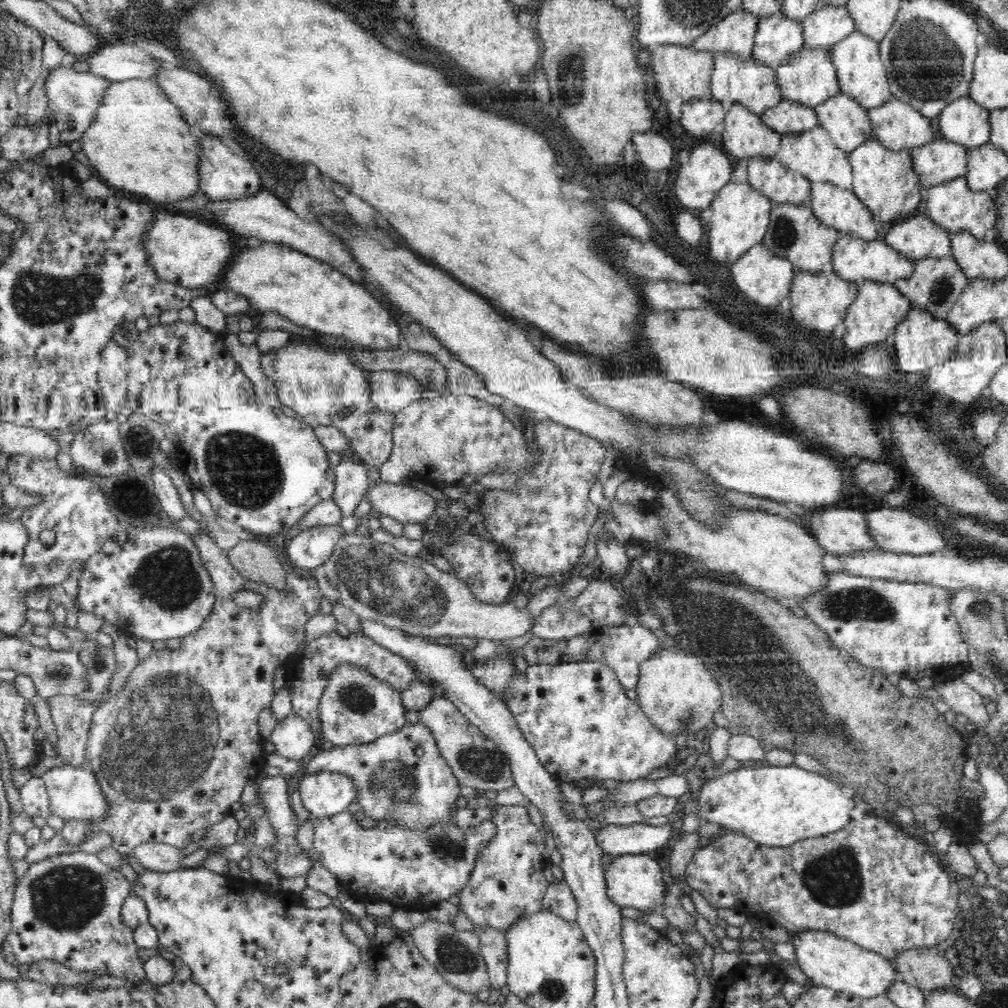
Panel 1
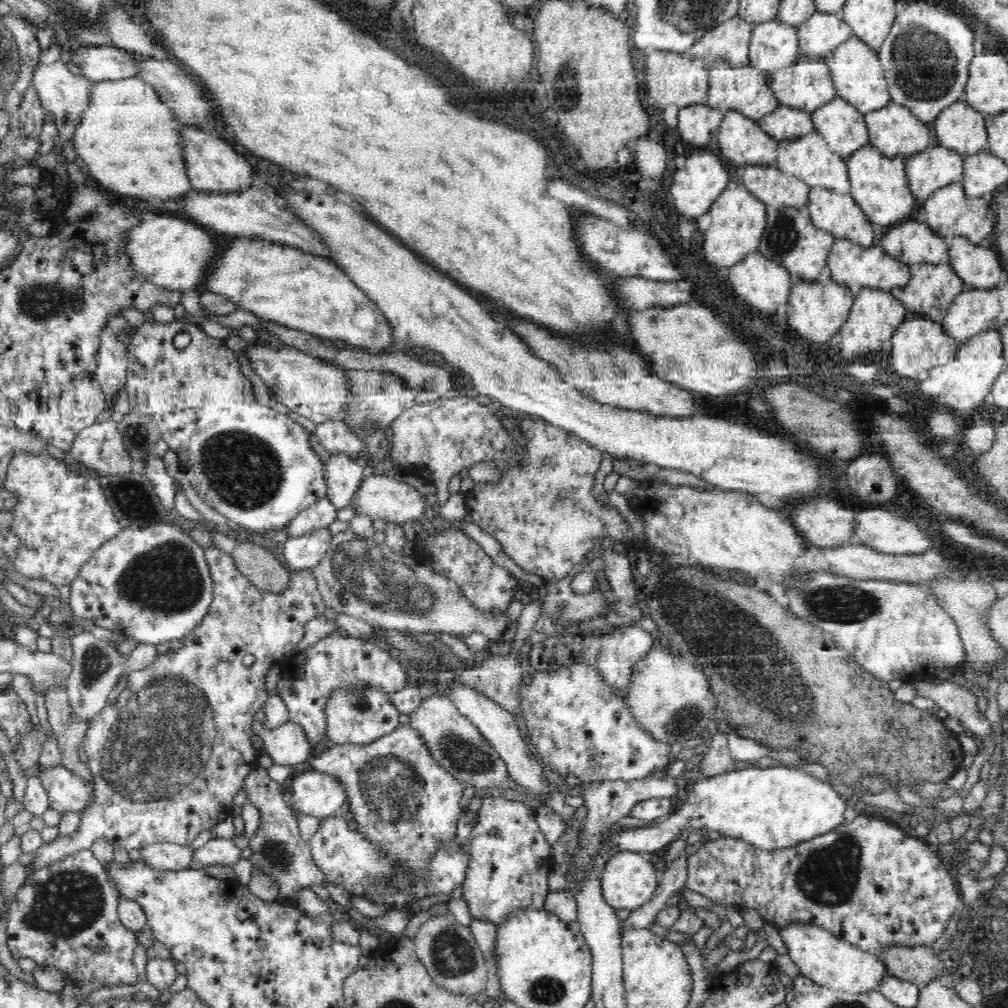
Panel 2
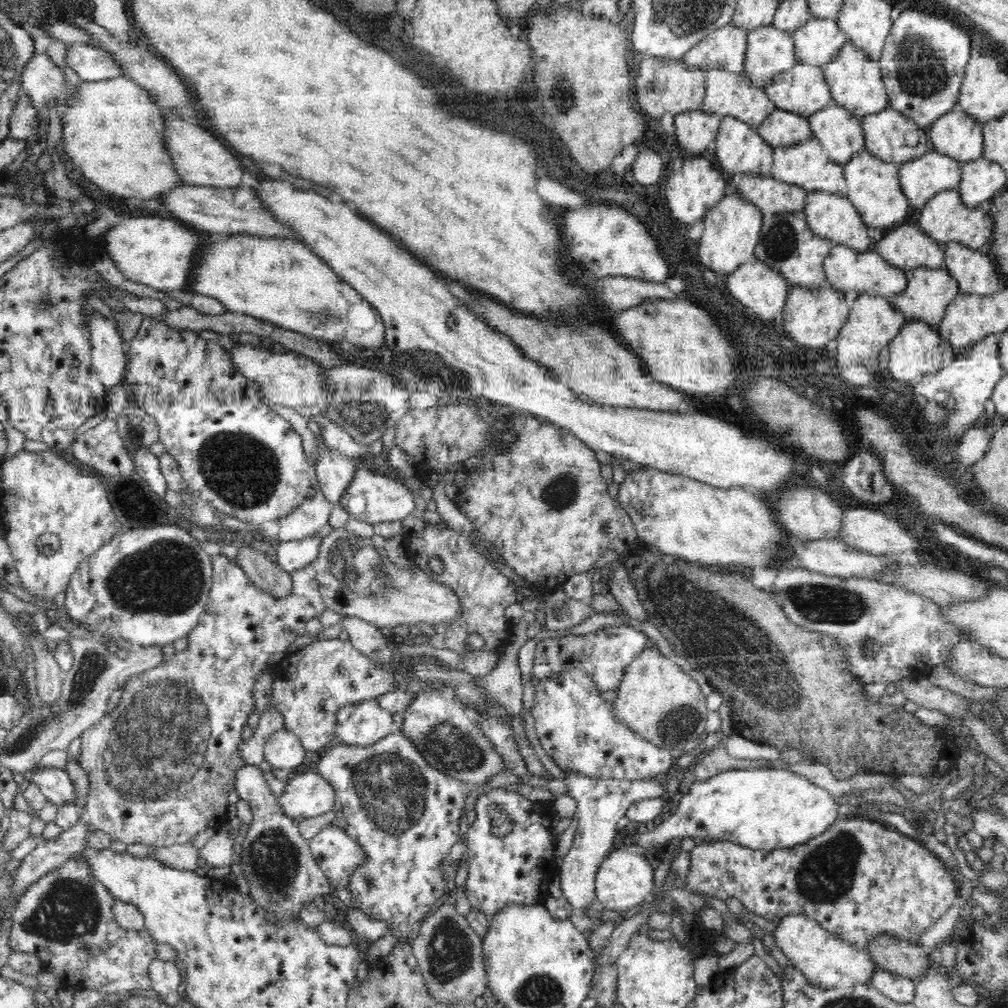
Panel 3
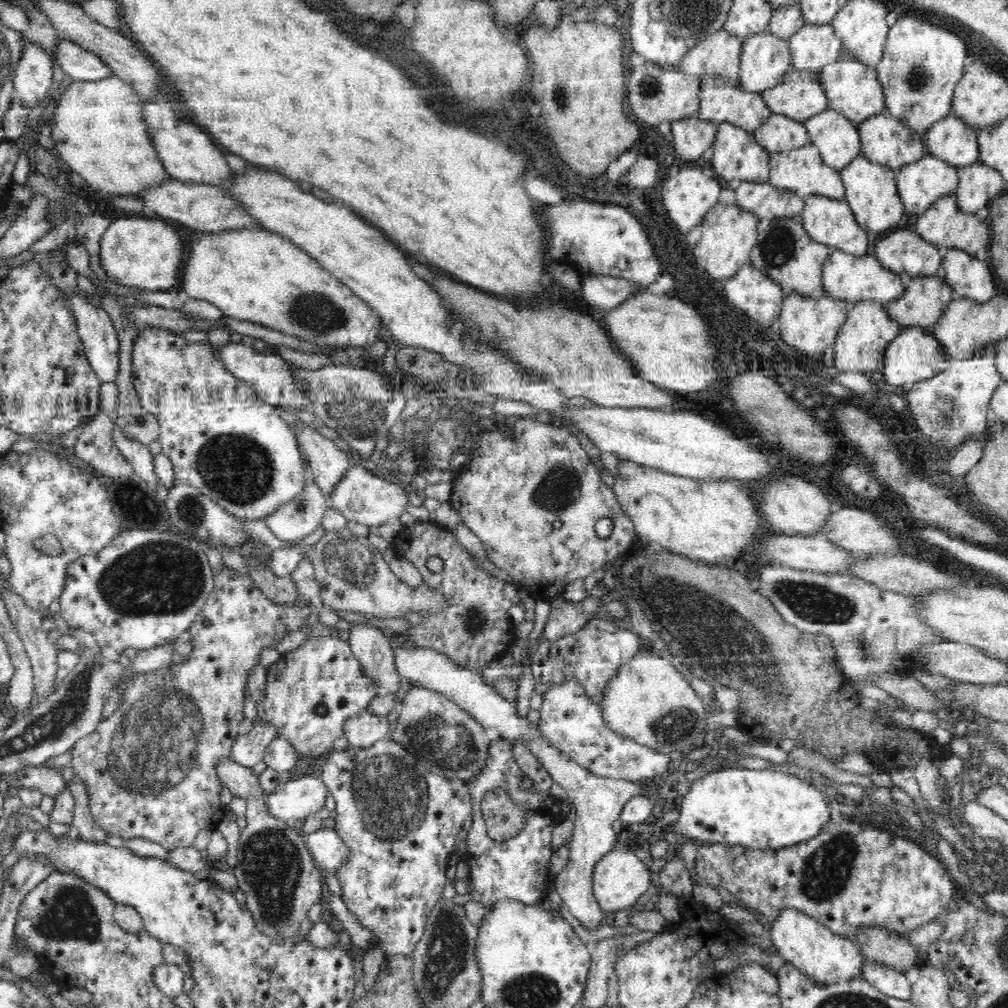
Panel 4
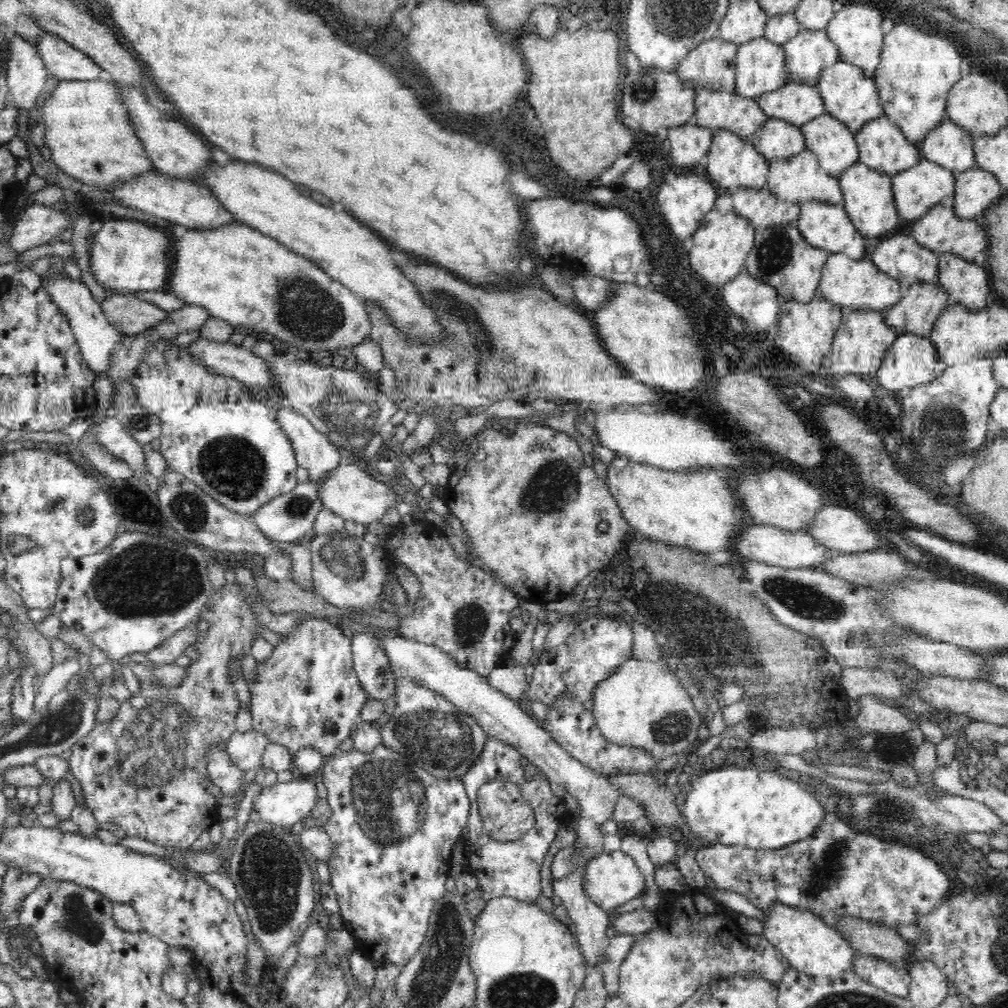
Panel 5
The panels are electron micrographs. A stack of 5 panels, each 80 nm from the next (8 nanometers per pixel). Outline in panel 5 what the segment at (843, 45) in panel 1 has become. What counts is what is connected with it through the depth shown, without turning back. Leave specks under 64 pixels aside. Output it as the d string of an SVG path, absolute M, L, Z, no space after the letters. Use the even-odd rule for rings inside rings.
M839 60L820 72L816 85L824 98L826 113L843 120L855 134L864 124L884 115L878 85L874 77L869 77L862 67Z

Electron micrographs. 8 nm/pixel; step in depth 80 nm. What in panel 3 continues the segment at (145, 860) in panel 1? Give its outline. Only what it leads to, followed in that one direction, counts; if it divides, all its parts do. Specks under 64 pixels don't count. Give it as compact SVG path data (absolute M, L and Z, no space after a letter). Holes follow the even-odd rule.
M169 844L156 847L150 852L152 858L162 866L176 870L194 871L200 866L199 851L192 844Z

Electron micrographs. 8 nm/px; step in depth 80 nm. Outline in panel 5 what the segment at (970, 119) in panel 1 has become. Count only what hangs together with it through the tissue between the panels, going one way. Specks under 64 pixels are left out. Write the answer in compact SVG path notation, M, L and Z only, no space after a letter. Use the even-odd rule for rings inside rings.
M950 118L930 130L919 145L922 158L952 172L966 172L977 164L973 136Z

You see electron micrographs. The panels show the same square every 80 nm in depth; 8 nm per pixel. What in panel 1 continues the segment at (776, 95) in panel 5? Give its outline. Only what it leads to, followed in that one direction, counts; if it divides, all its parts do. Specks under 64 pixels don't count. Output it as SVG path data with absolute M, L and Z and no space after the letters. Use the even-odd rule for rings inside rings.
M802 47L792 52L776 69L776 77L784 99L800 102L809 108L815 108L841 92L836 65L832 63L831 49L827 48Z

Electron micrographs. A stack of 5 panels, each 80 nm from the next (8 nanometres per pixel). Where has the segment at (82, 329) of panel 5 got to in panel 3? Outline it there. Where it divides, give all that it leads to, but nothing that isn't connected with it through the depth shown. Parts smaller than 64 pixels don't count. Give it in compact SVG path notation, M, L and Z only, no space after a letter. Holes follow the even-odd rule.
M98 312L91 317L88 324L93 370L105 392L110 392L118 384L124 384L128 364L124 340L116 327L112 320Z

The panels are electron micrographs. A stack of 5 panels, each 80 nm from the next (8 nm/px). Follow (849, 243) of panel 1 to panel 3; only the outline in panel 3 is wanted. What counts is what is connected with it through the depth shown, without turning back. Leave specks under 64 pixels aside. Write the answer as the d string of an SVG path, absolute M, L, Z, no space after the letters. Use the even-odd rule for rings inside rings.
M838 244L832 248L823 265L828 284L846 294L846 302L848 302L850 310L860 294L868 293L872 296L889 298L892 294L901 293L908 284L904 269L888 262L877 250L857 252L846 244Z

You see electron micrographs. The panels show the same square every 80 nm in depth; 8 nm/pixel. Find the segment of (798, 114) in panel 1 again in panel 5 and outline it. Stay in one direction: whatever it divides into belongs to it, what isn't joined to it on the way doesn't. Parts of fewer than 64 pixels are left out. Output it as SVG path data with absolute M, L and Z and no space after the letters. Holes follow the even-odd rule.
M769 118L750 140L756 145L756 150L768 160L795 155L806 147L801 126L776 118Z

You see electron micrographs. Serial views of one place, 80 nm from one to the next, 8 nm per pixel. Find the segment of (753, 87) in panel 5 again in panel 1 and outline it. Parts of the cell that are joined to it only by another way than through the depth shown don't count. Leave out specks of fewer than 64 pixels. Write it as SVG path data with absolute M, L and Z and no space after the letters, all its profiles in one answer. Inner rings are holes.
M780 10L762 17L754 38L753 56L763 65L777 69L792 54L804 47L802 21Z

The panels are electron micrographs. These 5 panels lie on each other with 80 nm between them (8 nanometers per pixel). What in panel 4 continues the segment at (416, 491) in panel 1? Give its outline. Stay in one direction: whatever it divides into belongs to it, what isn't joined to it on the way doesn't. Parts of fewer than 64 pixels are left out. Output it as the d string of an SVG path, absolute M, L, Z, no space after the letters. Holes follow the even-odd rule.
M362 462L348 468L346 478L336 486L336 490L328 502L330 506L336 507L344 513L348 522L369 527L381 526L384 523L391 523L393 519L400 518L410 504L408 497L408 493L404 491L401 484L380 478L380 472L376 472L369 462Z

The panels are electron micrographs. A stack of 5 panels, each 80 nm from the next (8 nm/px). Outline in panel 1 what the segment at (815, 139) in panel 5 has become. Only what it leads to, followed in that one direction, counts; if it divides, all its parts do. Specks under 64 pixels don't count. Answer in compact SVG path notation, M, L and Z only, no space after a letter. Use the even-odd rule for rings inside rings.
M837 93L815 107L819 125L824 126L838 148L848 154L873 136L868 110L847 93Z

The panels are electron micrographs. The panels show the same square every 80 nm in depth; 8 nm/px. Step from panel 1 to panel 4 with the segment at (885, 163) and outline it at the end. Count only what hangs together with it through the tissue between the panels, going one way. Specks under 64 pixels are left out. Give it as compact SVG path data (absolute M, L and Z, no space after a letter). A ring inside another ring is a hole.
M864 154L858 155L851 164L841 169L842 181L846 187L844 198L848 199L848 204L852 207L860 226L867 231L880 233L896 227L900 218L904 216L906 209L902 197L898 194L896 176L897 171L890 166L875 164Z

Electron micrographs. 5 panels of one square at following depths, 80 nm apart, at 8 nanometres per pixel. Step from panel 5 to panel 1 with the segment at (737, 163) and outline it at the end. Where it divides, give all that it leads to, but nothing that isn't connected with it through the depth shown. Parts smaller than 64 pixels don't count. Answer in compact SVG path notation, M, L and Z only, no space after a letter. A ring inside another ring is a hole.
M733 104L716 136L737 160L756 155L776 155L782 136L764 124L760 115L744 104Z

